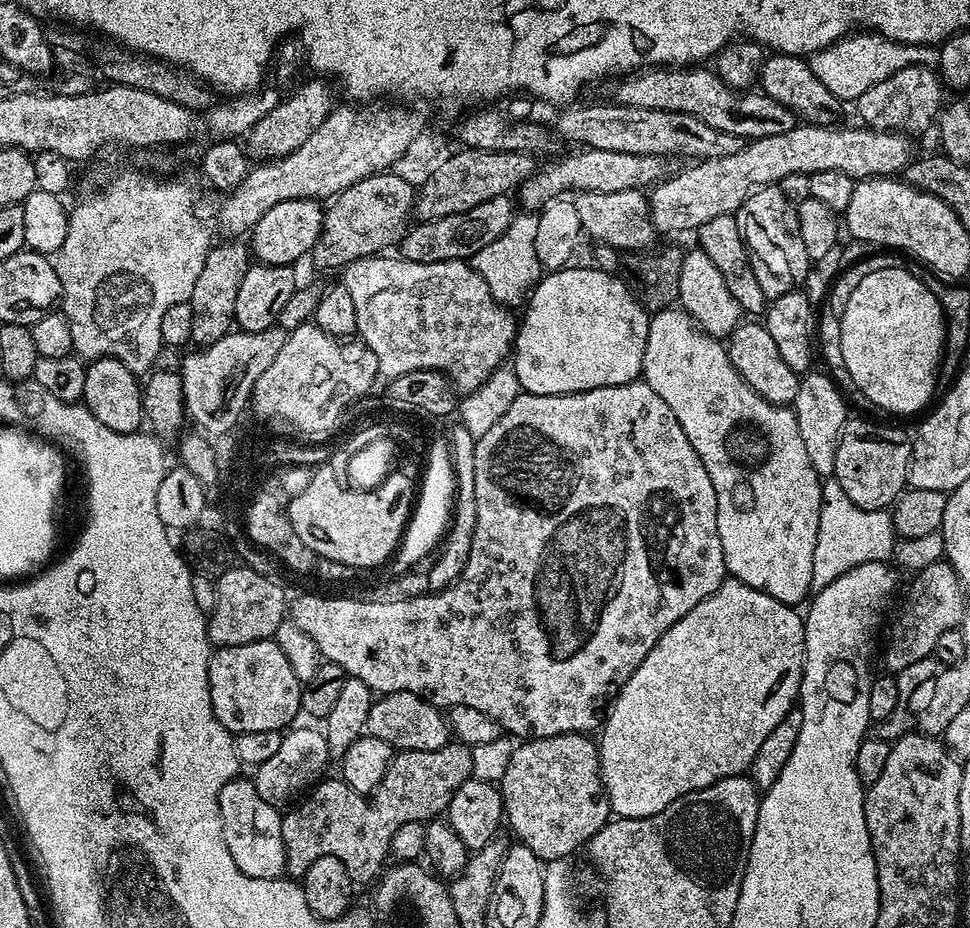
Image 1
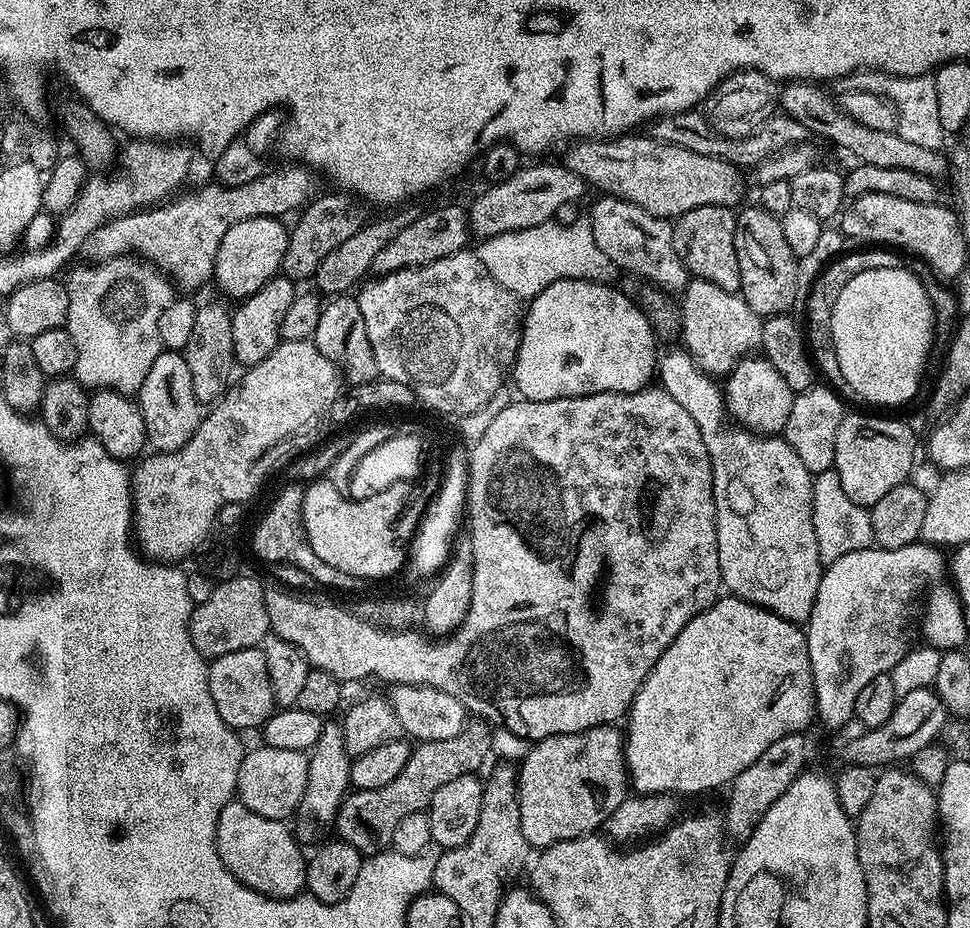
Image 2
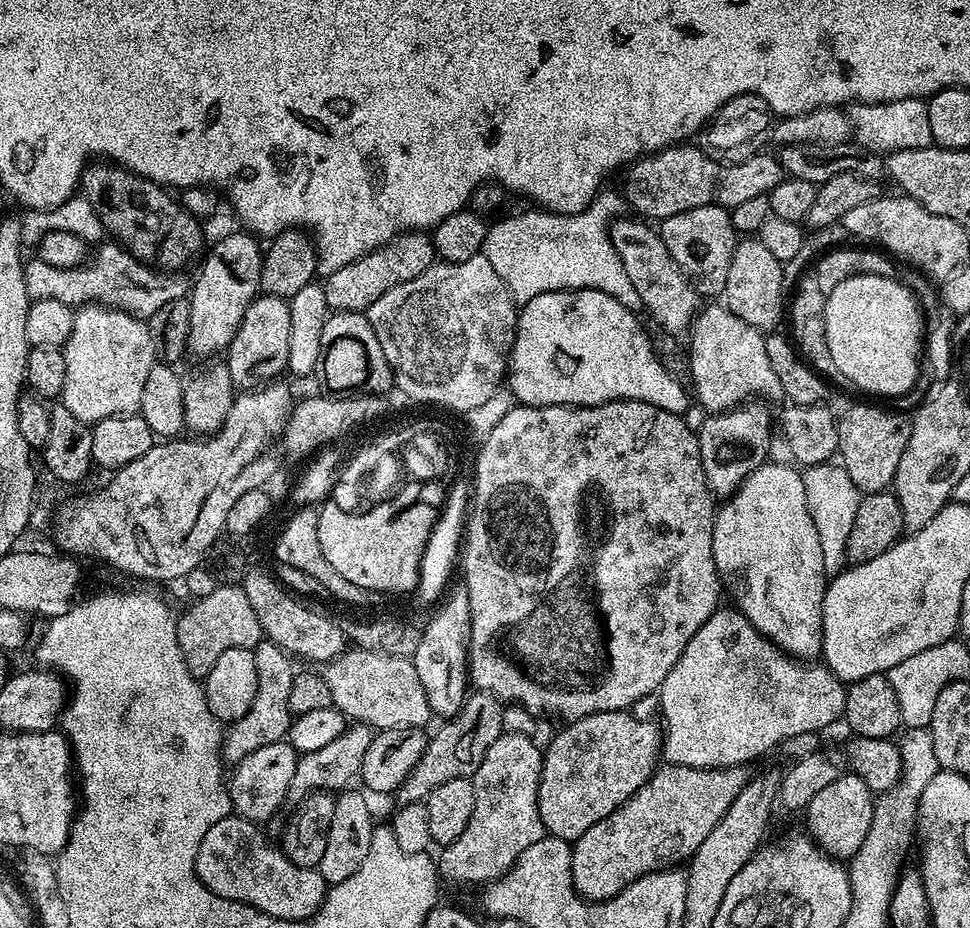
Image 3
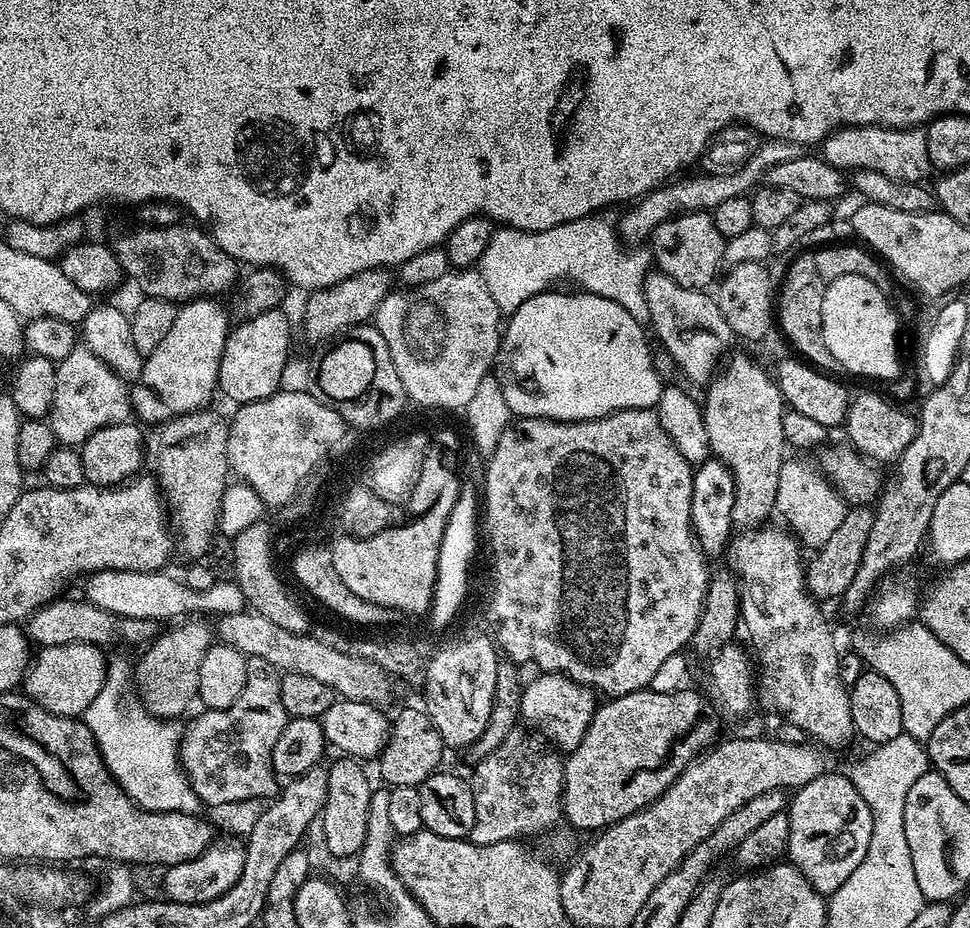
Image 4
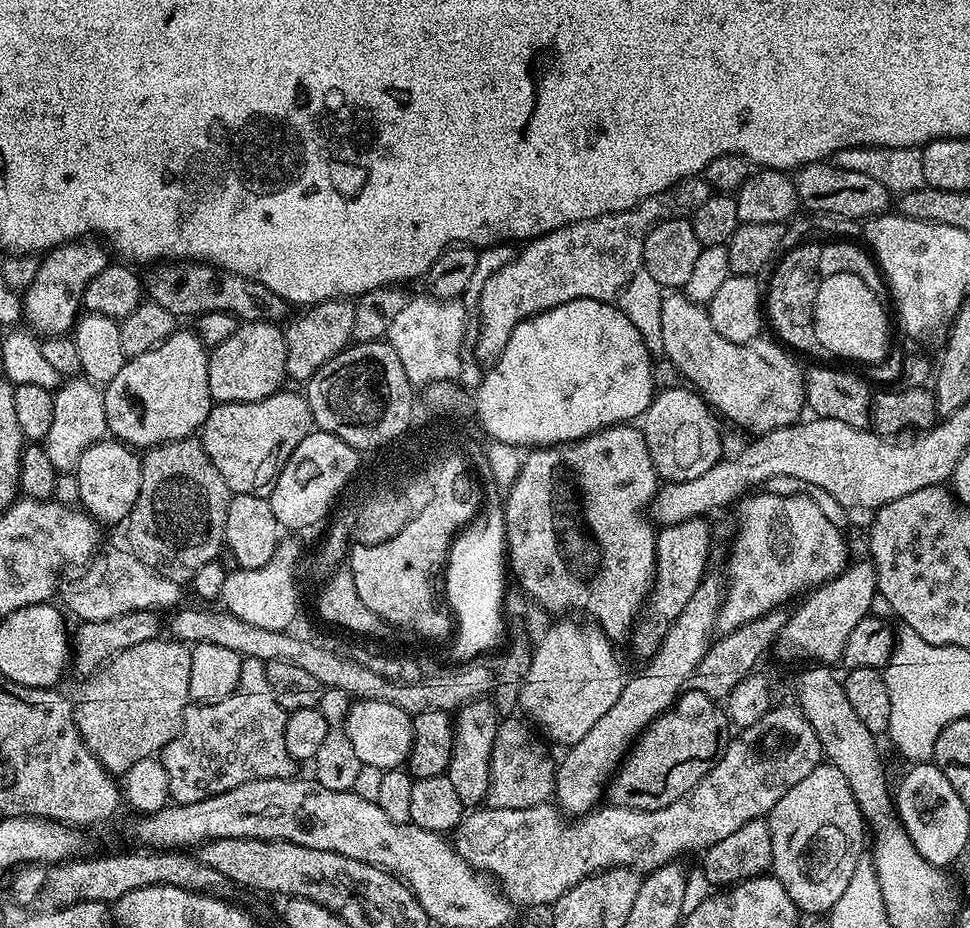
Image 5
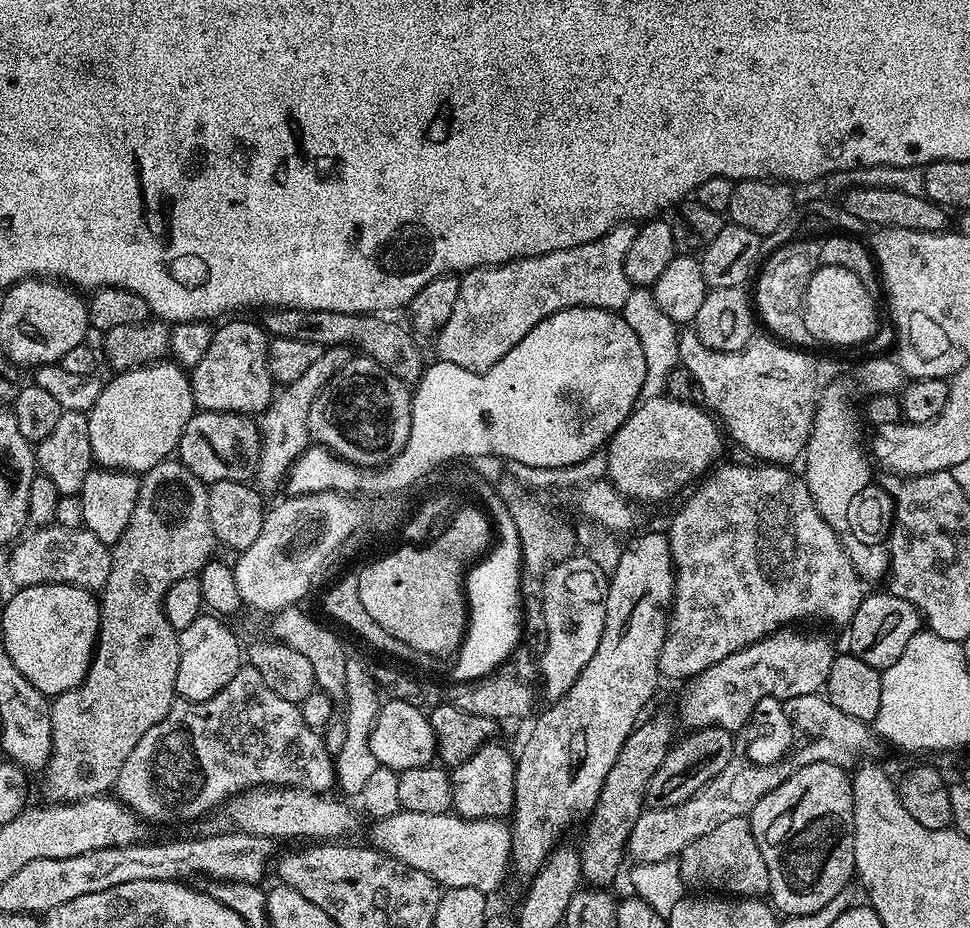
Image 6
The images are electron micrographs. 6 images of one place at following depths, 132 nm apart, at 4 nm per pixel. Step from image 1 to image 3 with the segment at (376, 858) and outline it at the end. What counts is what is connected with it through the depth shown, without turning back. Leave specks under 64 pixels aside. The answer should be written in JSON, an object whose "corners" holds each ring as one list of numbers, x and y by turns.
{"corners":[[479,690,473,691,465,699,460,713,451,717,436,733,428,736,428,745,418,758,418,766,410,770,406,782,394,793,400,804,417,804,427,801,429,794,442,782,450,782,450,778,471,778,482,766,482,758,486,758,486,750,494,746,494,742,504,732,502,714,505,705,496,696]]}

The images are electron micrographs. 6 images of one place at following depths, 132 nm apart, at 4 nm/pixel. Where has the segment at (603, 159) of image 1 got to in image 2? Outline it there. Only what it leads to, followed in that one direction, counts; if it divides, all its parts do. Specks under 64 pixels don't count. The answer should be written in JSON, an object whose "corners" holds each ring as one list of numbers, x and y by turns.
{"corners":[[532,162,529,168,528,165,520,167,513,176,506,178,506,182,488,184,485,192,481,196,474,197,472,205,467,205,468,227,473,237,487,238,514,230,530,230,530,226,542,226,549,223,563,205,577,203,580,200,579,196,586,191,586,185,584,179,578,174,574,174,574,170,564,167,560,162,556,162,556,164,536,163,540,162]]}

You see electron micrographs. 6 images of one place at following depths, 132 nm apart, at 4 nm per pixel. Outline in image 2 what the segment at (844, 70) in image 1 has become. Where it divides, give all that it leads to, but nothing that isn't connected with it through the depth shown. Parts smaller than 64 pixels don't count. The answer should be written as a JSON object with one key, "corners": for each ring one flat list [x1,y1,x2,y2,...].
{"corners":[[861,70,843,77,845,89,866,90,868,94,878,94,896,107,896,127,906,142,915,142,925,150,941,151,945,146,946,133,938,118,938,89,934,86,934,75,927,76,892,76,888,72]]}

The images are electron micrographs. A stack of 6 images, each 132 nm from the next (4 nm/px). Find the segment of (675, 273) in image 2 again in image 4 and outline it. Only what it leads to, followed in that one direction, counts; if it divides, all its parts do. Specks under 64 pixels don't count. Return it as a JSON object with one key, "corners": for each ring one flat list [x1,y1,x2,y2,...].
{"corners":[[649,271,644,279,646,304,650,306,650,328,660,341,659,347,665,348,678,362,683,379,693,380,700,386,707,385,716,375,725,359,728,347,734,343,730,326,722,318,722,310,716,304,715,295,698,288,687,288,662,271]]}

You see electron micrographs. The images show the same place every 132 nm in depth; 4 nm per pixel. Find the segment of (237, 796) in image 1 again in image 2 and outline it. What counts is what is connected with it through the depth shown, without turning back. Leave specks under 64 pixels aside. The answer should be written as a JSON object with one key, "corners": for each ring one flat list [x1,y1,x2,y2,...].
{"corners":[[230,802,222,811,218,818,216,827,216,853,222,858,226,870,238,878,250,890,260,892,263,896,273,896,275,900,289,900,292,896,301,895,305,891,308,878,308,865,306,856,303,856,301,845,298,843,293,829,288,828,284,820,274,818,264,818,254,811,247,809,239,802]]}

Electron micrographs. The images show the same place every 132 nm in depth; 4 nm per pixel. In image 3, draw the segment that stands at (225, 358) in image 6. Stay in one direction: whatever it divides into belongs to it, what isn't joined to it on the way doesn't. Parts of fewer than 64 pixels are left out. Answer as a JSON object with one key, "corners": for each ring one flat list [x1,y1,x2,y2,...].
{"corners":[[257,295,251,306,246,310,234,338,226,349,226,363,230,370,232,385,238,390,251,390,275,381,276,376,288,367,288,355,290,354,290,306,287,300,277,296]]}

